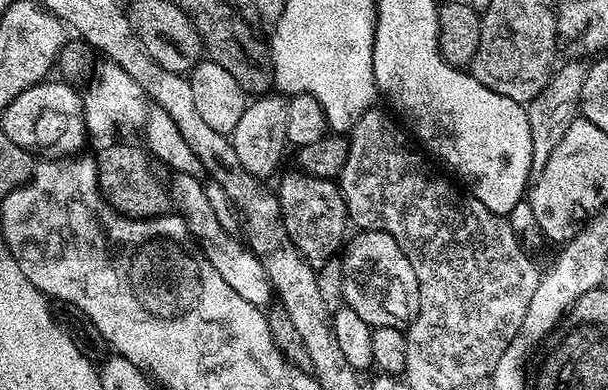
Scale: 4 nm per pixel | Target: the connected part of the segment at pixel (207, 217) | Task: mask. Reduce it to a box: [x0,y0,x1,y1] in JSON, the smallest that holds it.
[170,172,274,309]

